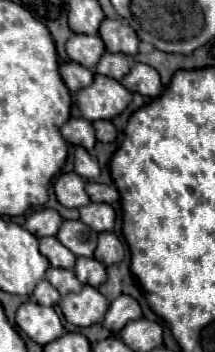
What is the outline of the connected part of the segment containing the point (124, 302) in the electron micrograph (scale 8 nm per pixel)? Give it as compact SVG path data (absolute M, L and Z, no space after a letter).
M119 295L115 301L111 301L109 311L105 313L105 319L103 319L103 327L107 327L111 333L119 335L123 325L127 325L129 321L141 319L141 317L143 315L141 315L139 303L129 295Z

